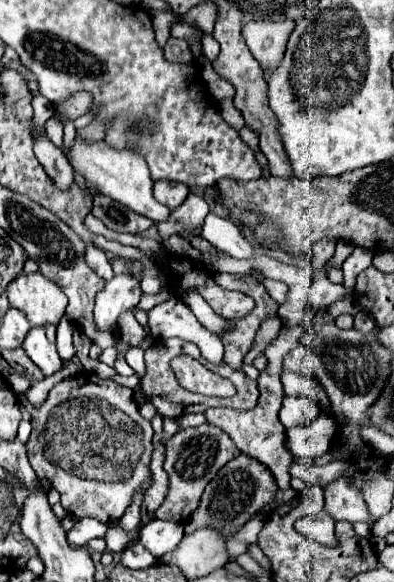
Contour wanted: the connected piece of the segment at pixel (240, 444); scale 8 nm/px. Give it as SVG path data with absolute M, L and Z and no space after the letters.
M283 326L279 336L273 340L273 344L265 350L265 356L269 358L269 366L261 372L257 384L259 384L259 402L253 410L247 410L247 412L237 412L237 410L231 410L231 408L209 408L205 412L205 418L207 418L207 424L213 424L213 426L219 426L223 432L227 432L231 436L231 440L237 444L237 448L259 460L265 468L269 468L269 472L273 474L279 490L289 490L291 488L291 474L289 474L289 466L293 462L293 454L287 450L285 446L285 426L279 422L279 408L281 408L281 402L283 402L283 386L281 386L281 364L283 364L283 358L285 354L293 348L291 342L299 342L299 338L303 336L303 330L301 326Z

